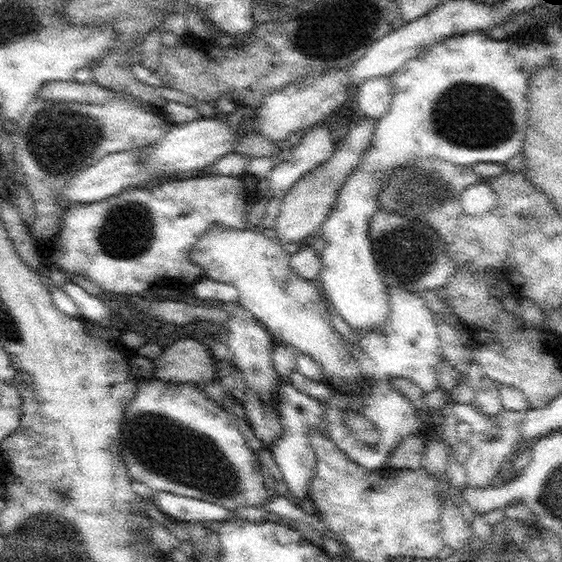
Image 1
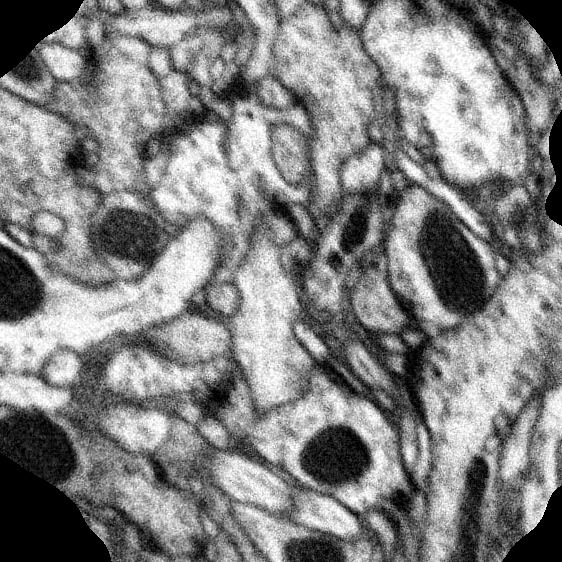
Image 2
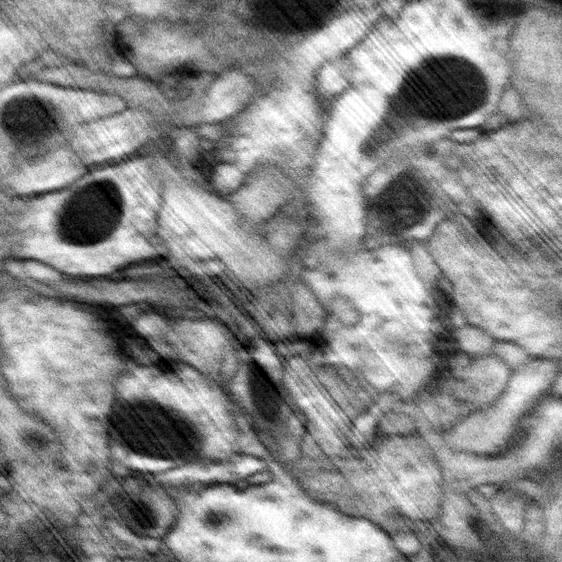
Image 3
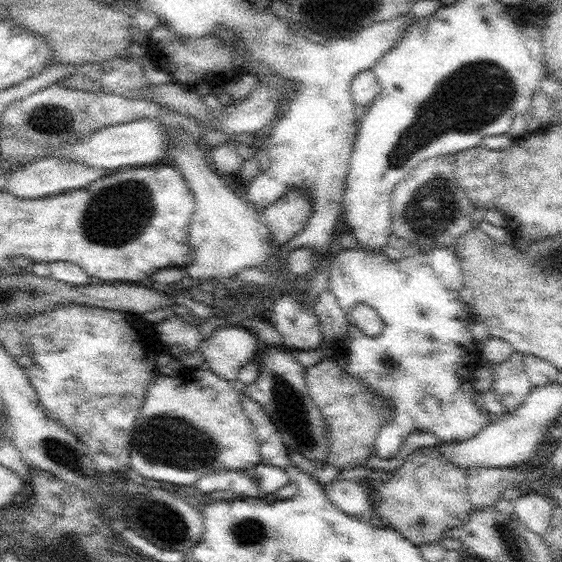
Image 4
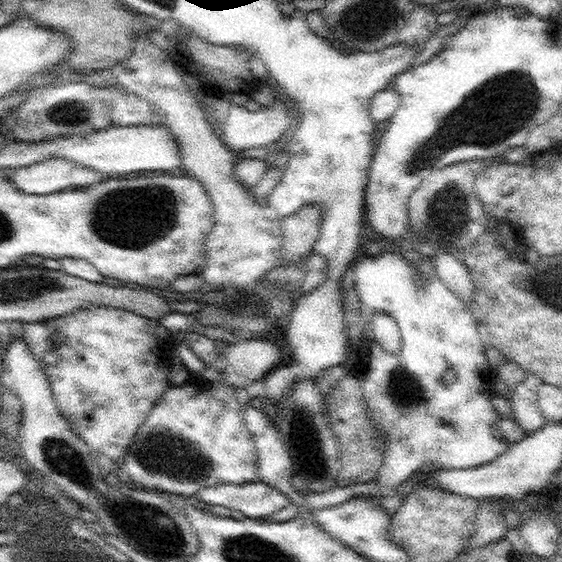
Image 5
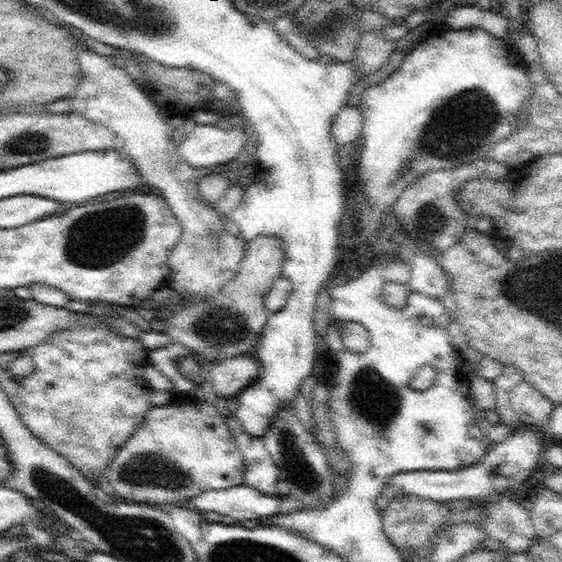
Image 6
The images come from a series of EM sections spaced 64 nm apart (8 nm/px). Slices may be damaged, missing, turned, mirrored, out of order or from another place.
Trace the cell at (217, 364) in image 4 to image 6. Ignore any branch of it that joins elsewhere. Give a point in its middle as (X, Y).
(232, 377)

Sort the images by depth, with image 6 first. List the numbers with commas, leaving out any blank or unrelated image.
6, 5, 4, 3, 2, 1

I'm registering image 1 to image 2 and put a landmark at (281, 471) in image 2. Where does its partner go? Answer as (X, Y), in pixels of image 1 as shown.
(155, 183)

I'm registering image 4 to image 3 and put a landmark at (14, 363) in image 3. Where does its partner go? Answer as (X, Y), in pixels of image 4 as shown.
(43, 373)

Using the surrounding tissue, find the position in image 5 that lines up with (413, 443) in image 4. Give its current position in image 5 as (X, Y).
(421, 468)

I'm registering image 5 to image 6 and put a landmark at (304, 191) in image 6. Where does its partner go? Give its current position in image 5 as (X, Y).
(333, 170)

